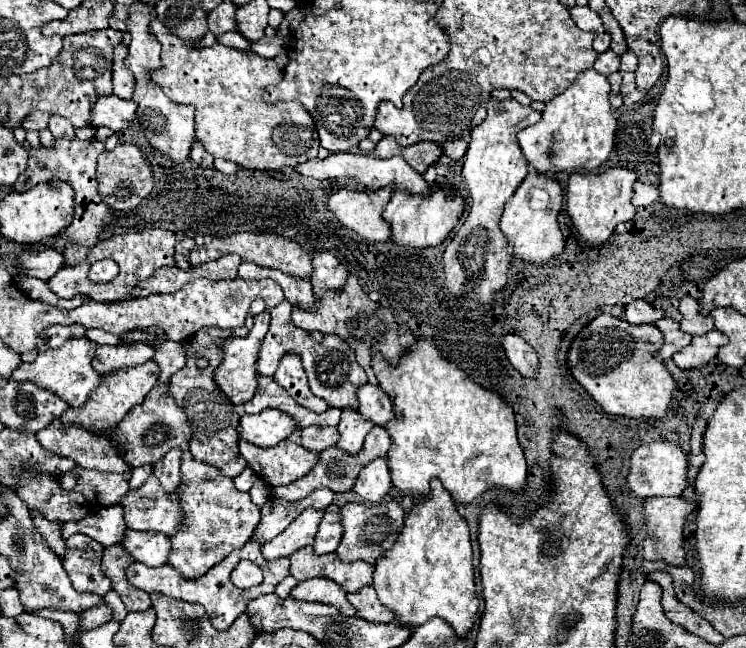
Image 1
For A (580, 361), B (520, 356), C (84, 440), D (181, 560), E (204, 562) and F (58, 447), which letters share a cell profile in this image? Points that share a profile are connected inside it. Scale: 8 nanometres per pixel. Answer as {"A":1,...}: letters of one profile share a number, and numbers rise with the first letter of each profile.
{"A":1,"B":2,"C":3,"D":4,"E":4,"F":3}

